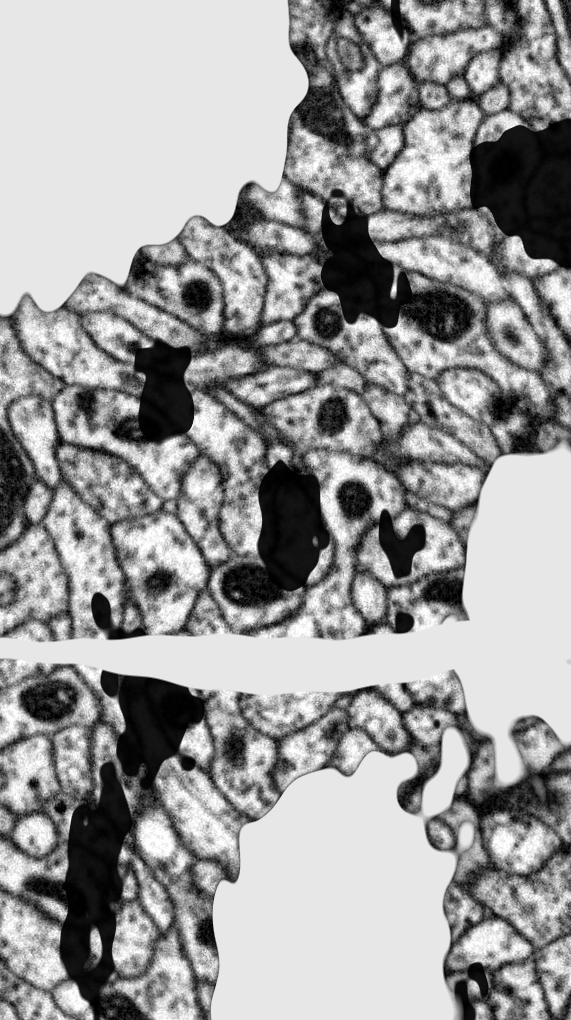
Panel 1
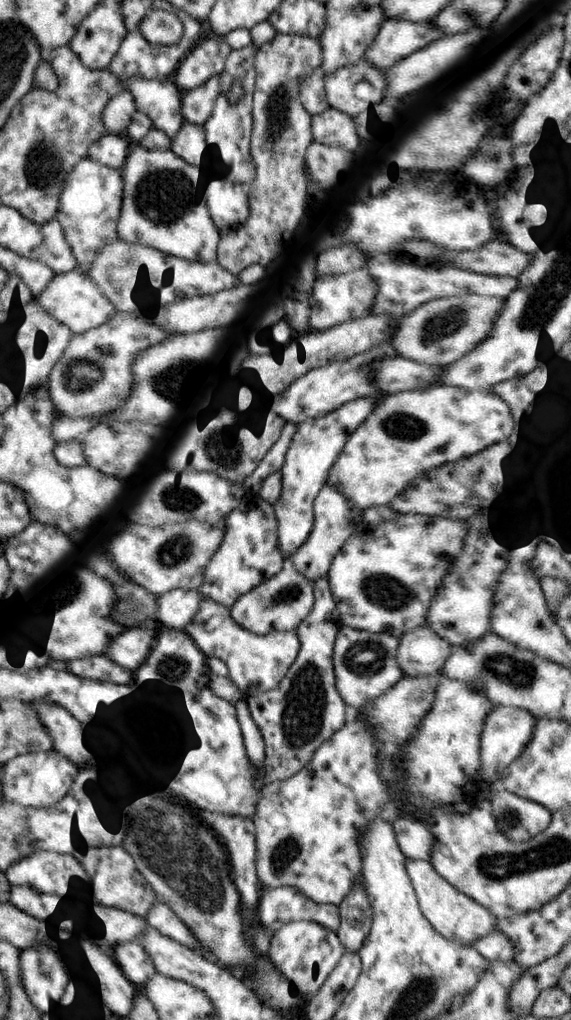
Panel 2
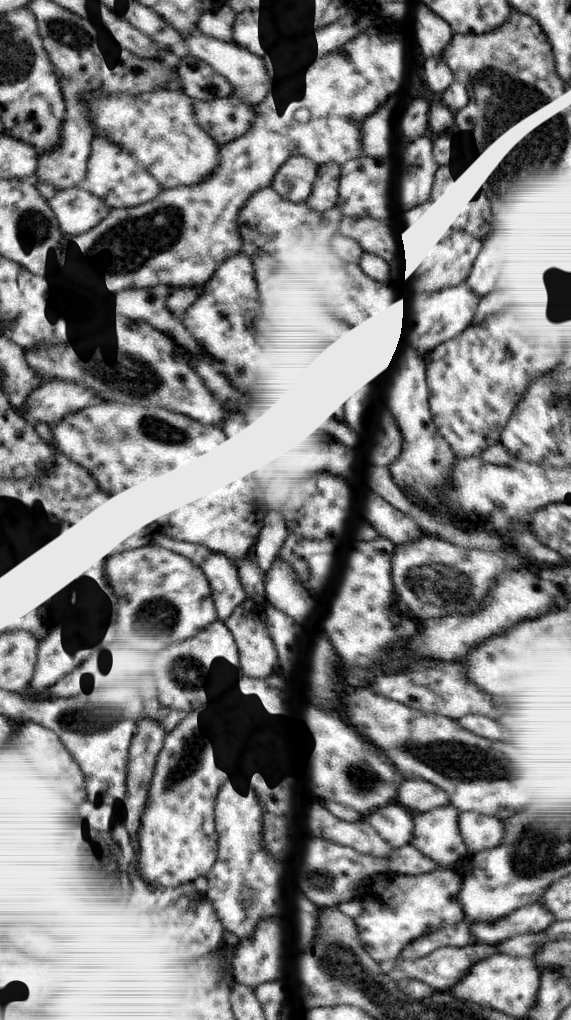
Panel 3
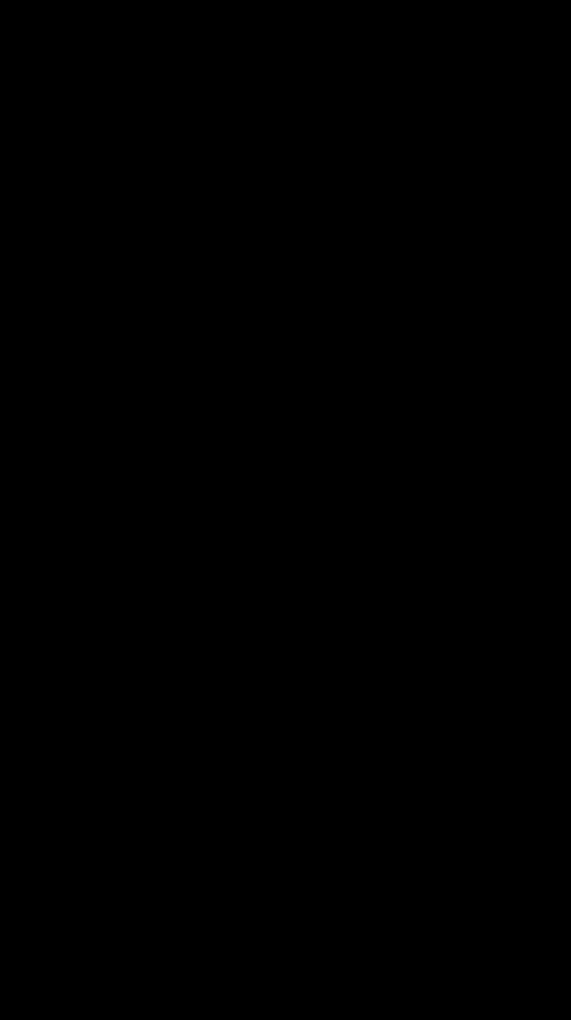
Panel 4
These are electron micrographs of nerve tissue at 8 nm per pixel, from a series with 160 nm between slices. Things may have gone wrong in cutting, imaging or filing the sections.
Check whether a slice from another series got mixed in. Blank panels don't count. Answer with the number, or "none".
none

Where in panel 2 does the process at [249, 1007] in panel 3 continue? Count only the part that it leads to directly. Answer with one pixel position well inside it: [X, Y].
[356, 913]

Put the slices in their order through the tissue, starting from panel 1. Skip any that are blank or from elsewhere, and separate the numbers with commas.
1, 2, 3

